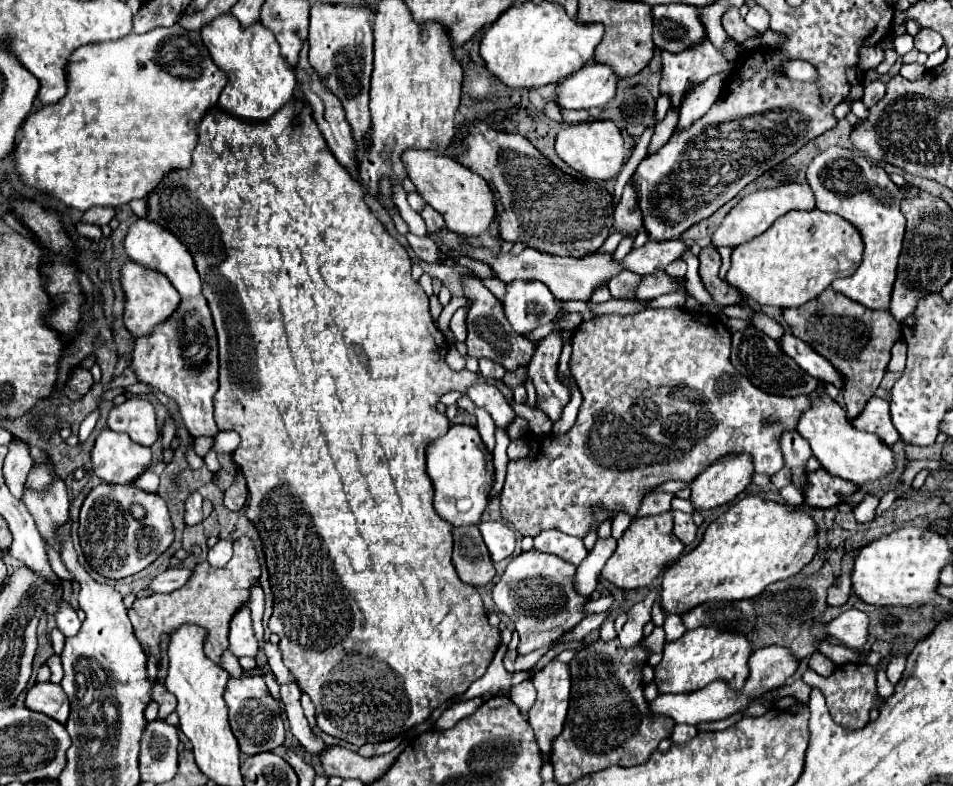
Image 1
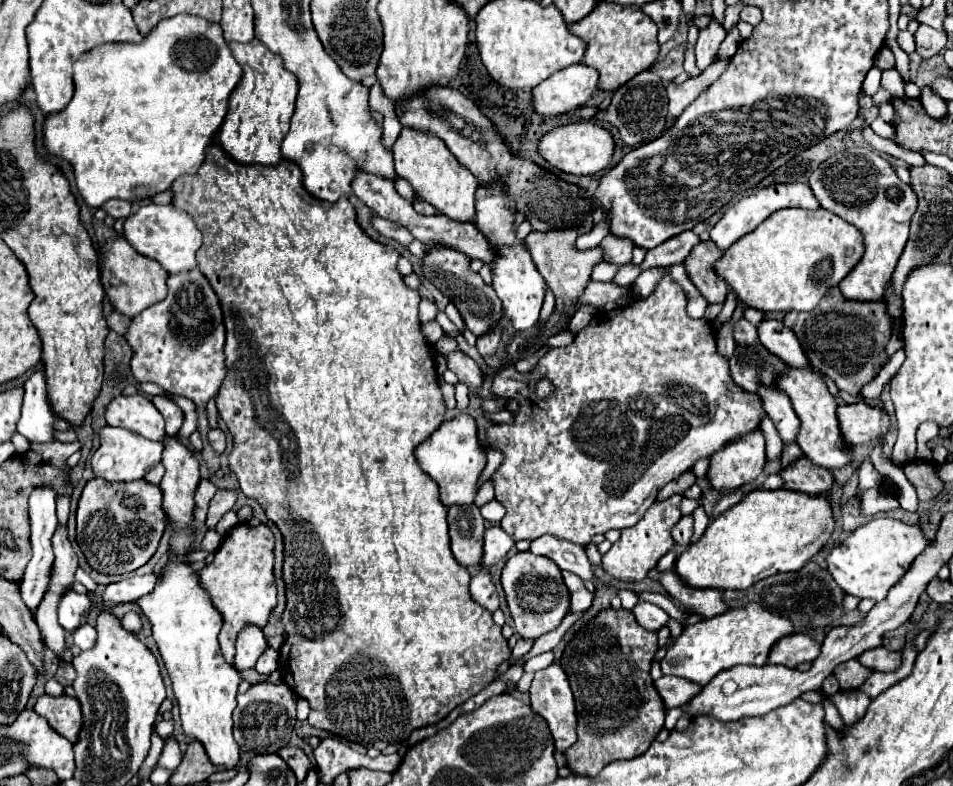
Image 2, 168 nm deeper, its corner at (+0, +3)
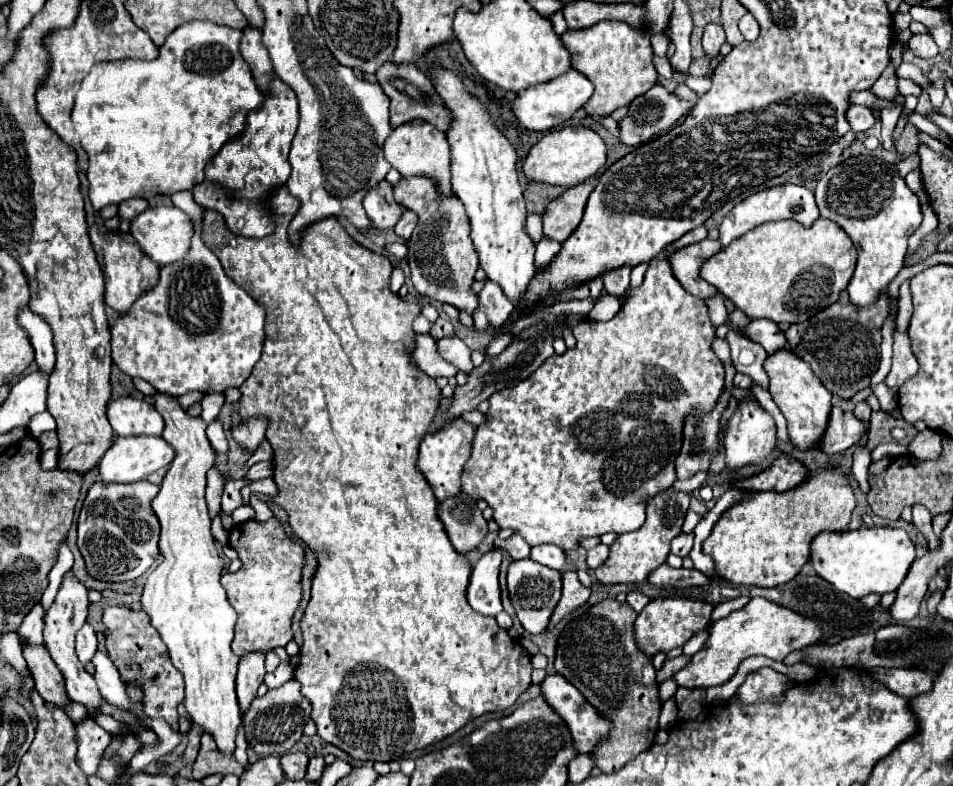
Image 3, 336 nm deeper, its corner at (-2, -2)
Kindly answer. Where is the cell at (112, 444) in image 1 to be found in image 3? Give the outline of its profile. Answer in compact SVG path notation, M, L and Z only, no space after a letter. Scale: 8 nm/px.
M148 435L116 437L112 447L100 459L98 471L104 483L134 483L134 481L146 479L150 473L168 465L172 457L174 457L174 449L162 437L148 437Z

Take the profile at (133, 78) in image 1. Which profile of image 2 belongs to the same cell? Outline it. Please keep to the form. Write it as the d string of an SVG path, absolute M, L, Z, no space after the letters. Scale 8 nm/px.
M188 14L164 18L142 42L100 44L74 62L74 98L64 110L46 116L44 148L72 166L78 192L92 208L100 208L110 198L130 202L136 186L138 200L150 198L168 190L178 176L198 172L204 148L218 132L228 110L228 96L240 76L242 68L228 50L220 24Z

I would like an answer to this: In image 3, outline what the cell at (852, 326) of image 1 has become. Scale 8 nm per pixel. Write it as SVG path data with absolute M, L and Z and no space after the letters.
M840 293L840 299L810 317L800 325L790 325L786 335L792 351L810 363L814 375L826 385L826 389L842 399L852 399L858 391L870 385L870 377L876 373L880 363L880 329L890 311L888 293L880 293L874 305L856 307L850 303L848 293Z

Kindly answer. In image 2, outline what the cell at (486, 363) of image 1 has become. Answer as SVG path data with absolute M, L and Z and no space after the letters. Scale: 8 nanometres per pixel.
M490 332L490 336L478 338L476 348L478 348L478 352L480 352L484 358L488 358L488 356L494 356L494 354L496 354L498 344L500 344L500 334L498 334L498 332Z

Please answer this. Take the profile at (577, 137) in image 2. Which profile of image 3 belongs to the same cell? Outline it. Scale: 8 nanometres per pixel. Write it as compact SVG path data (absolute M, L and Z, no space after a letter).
M564 127L546 133L526 155L522 171L530 181L572 187L588 177L596 175L596 171L606 163L606 145L598 133L586 127Z

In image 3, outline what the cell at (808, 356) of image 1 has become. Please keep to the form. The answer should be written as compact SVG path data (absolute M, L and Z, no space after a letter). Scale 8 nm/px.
M752 319L746 327L740 329L744 337L750 341L762 345L766 353L774 353L776 349L786 347L786 337L780 331L780 327L774 321L764 321L764 319Z

